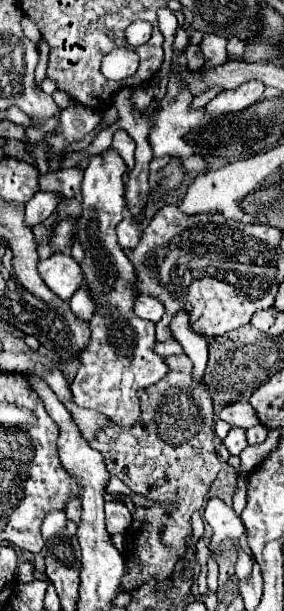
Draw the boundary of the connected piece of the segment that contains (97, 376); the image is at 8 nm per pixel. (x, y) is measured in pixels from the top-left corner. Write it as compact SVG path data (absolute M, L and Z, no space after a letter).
M106 150L100 156L90 158L88 168L84 170L84 182L82 182L82 214L78 218L78 242L84 248L84 260L82 260L82 270L84 270L84 286L90 286L90 294L94 294L94 300L98 302L98 310L94 312L94 318L90 318L90 330L92 338L86 350L80 356L80 370L76 374L76 380L72 384L72 396L74 402L82 408L98 410L112 422L120 426L132 426L138 422L140 416L140 400L138 400L138 390L158 382L160 378L166 376L166 362L162 356L158 356L152 346L156 342L154 336L154 322L146 322L134 314L134 290L130 290L130 282L134 282L134 266L130 266L130 260L122 252L118 240L116 240L116 226L118 222L124 220L124 182L122 174L126 170L124 160L118 156L116 150Z

